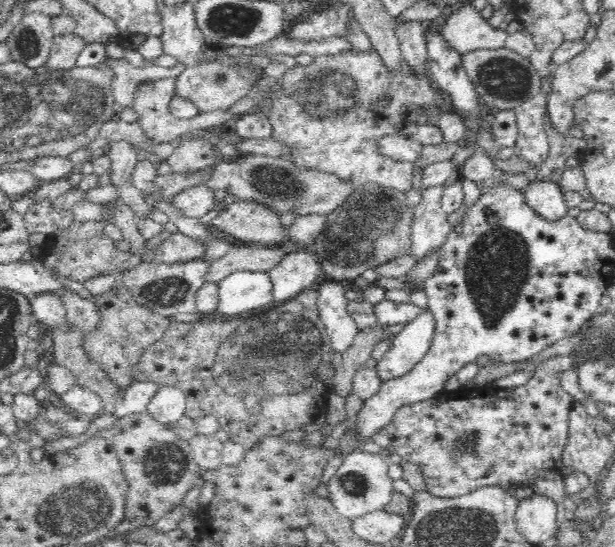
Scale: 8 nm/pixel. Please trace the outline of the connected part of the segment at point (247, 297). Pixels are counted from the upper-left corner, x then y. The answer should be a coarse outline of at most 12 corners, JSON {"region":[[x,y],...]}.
{"region":[[235,270],[216,283],[226,318],[272,299],[268,272]]}

